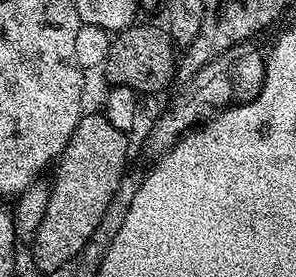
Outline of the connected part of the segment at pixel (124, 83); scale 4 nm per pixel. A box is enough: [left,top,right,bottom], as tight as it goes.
[106,23,176,95]

